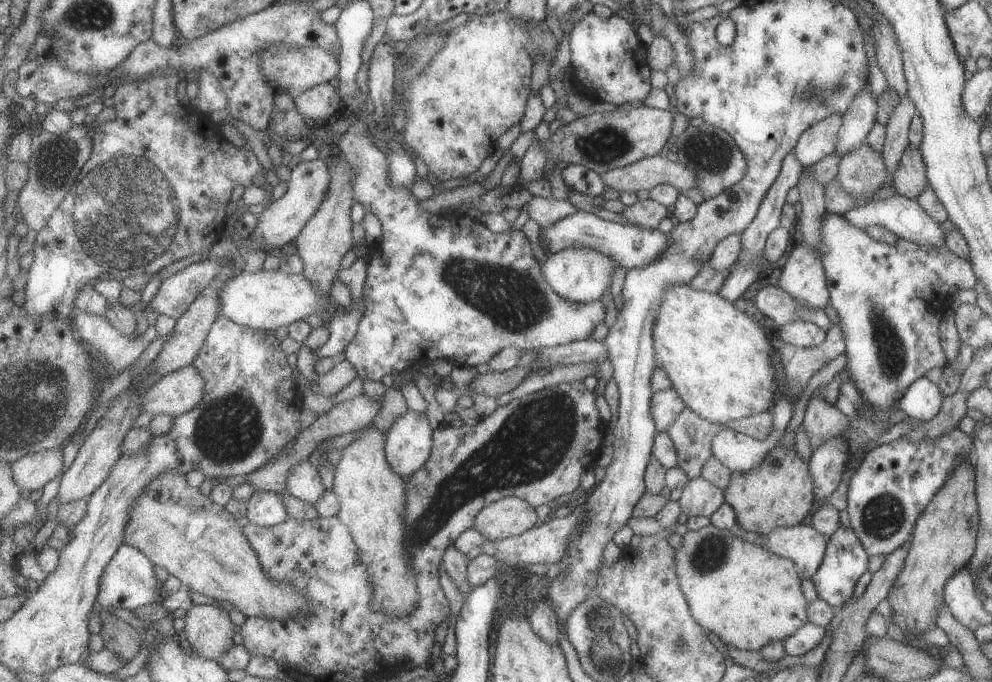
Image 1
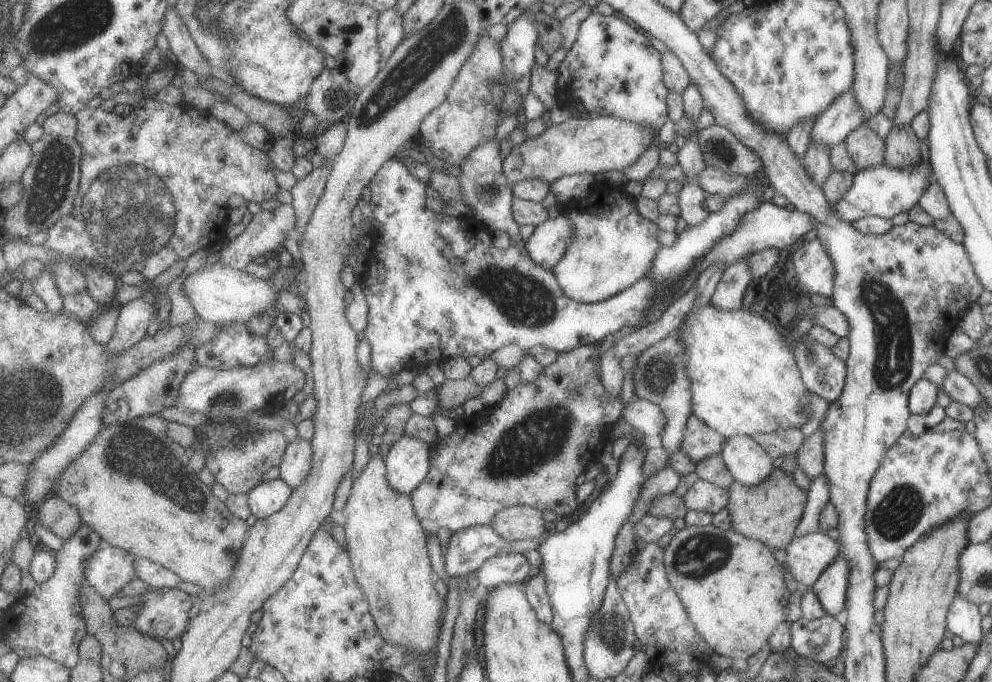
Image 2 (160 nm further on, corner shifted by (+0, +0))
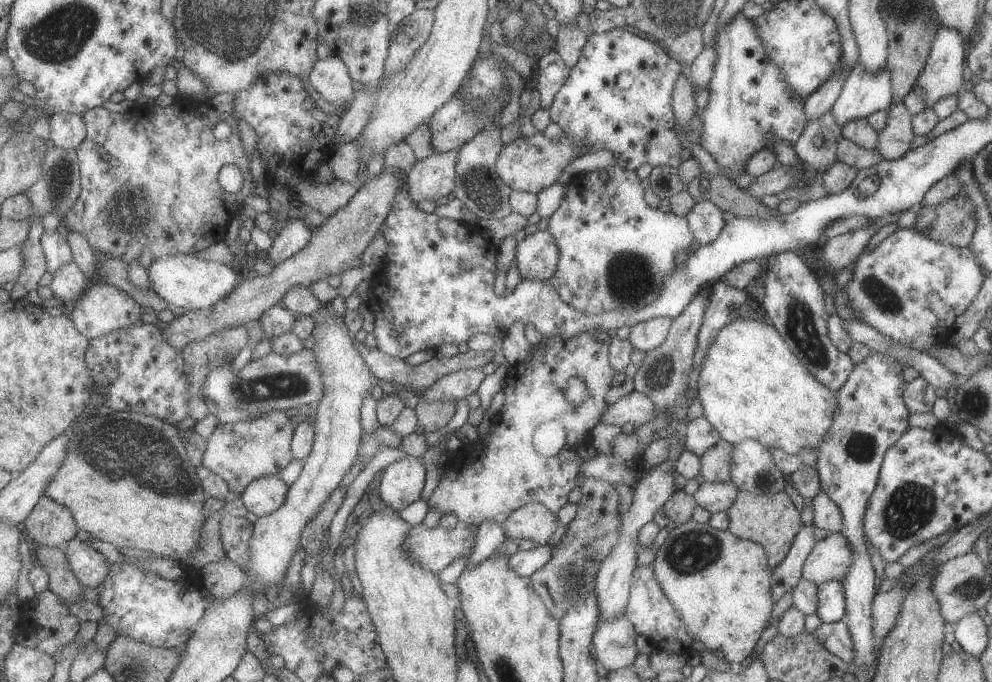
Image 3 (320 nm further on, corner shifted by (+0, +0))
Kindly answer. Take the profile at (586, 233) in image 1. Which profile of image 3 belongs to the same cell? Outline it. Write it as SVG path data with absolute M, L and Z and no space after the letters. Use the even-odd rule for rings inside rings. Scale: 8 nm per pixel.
M549 230L520 236L514 261L524 280L548 280L553 276L559 259L559 248Z

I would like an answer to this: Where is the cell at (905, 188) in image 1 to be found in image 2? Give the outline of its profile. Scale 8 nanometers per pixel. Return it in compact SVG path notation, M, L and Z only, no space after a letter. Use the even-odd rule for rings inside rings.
M910 124L900 127L892 125L884 141L884 162L891 168L905 168L920 160L918 145L920 140L911 130Z

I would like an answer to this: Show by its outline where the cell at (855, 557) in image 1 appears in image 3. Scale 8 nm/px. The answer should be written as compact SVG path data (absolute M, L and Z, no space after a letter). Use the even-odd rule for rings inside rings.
M829 580L816 586L815 615L825 623L841 621L844 616L844 592L842 582Z

